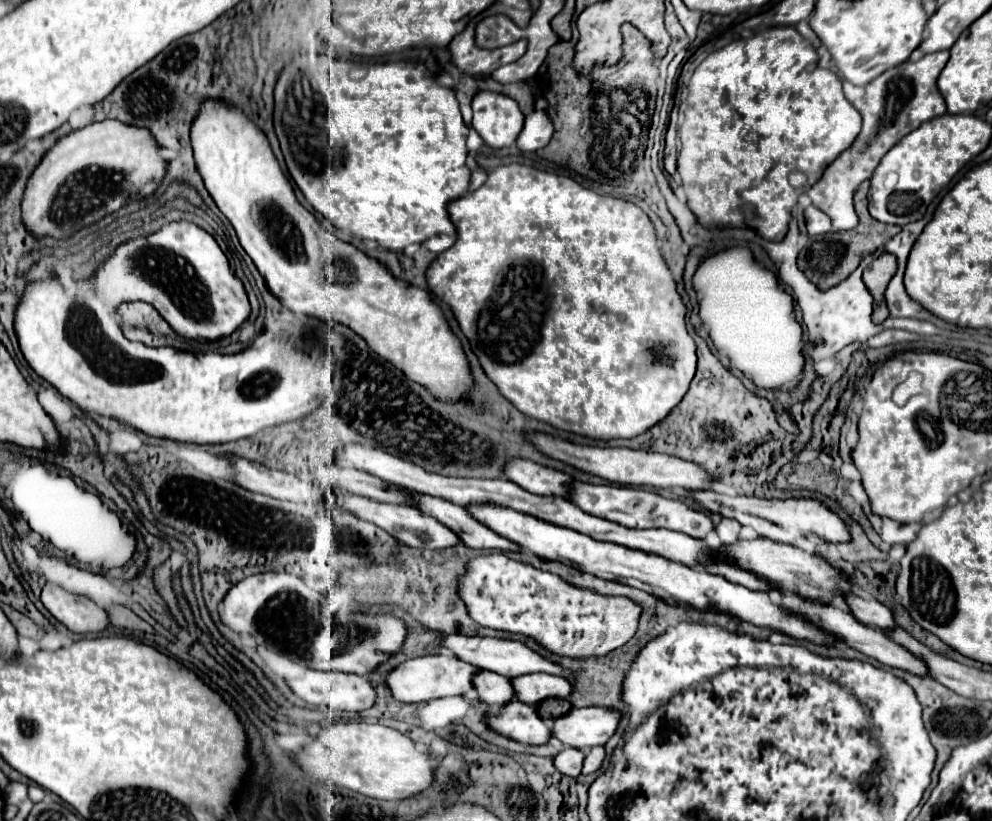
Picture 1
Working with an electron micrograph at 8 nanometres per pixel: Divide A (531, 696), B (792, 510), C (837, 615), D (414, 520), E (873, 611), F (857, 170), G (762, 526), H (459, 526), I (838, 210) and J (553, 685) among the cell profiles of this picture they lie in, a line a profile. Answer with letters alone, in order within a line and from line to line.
A J
B G
C
D
E
F I
H

